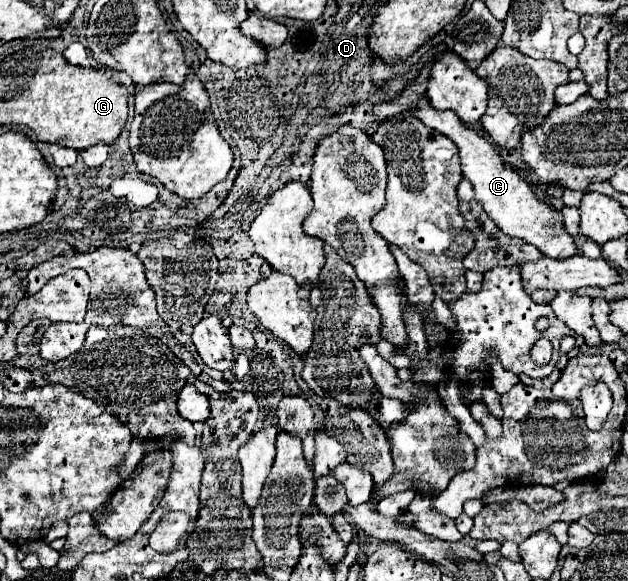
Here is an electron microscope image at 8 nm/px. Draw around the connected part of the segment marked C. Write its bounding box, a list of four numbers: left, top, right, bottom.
[416,98,576,258]

